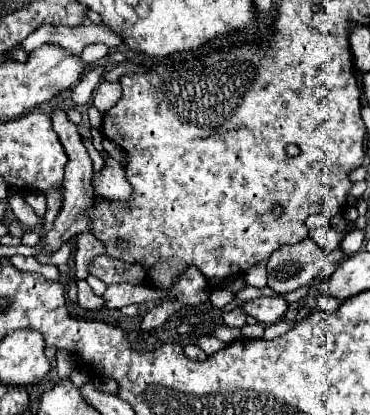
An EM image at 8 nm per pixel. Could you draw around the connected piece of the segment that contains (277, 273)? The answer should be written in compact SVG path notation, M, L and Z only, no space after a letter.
M303 239L297 245L283 245L267 261L269 287L283 295L311 283L327 265L327 253L313 241Z

